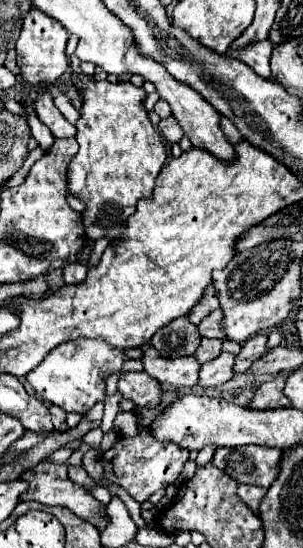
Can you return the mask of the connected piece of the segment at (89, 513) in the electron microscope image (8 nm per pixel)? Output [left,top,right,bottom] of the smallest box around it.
[21,461,109,531]

